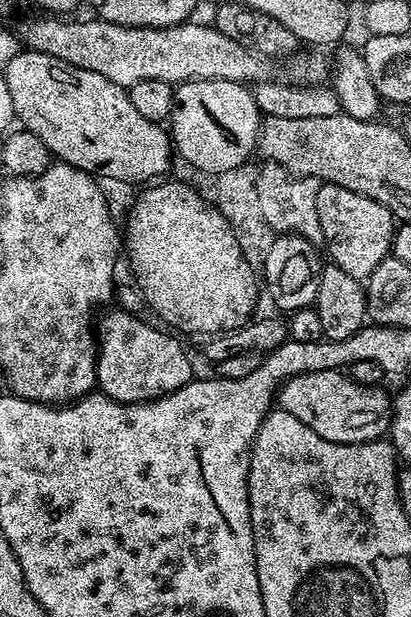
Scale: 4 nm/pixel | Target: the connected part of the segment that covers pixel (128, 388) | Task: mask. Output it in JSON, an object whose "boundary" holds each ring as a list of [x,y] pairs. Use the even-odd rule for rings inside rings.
{"boundary":[[[121,308],[111,310],[104,312],[109,314],[101,313],[98,318],[96,386],[99,393],[108,395],[115,402],[152,402],[193,381],[192,362],[179,337],[159,325],[151,326],[143,322],[143,317],[128,314]]]}

